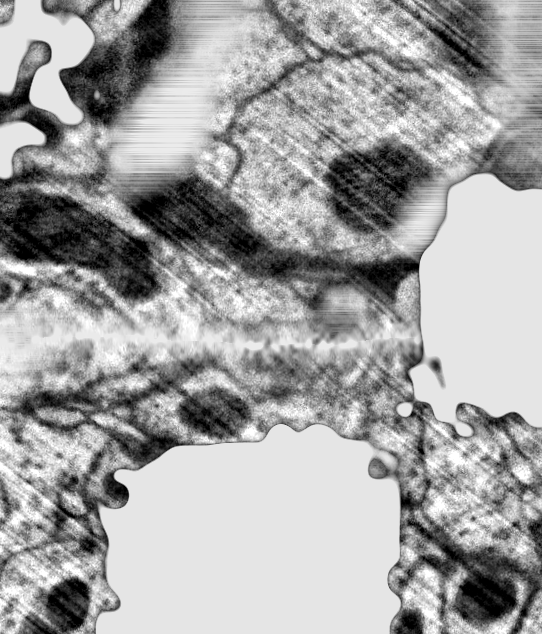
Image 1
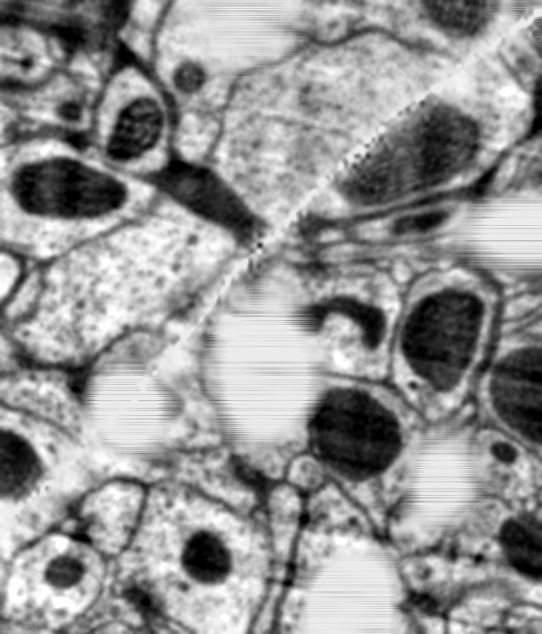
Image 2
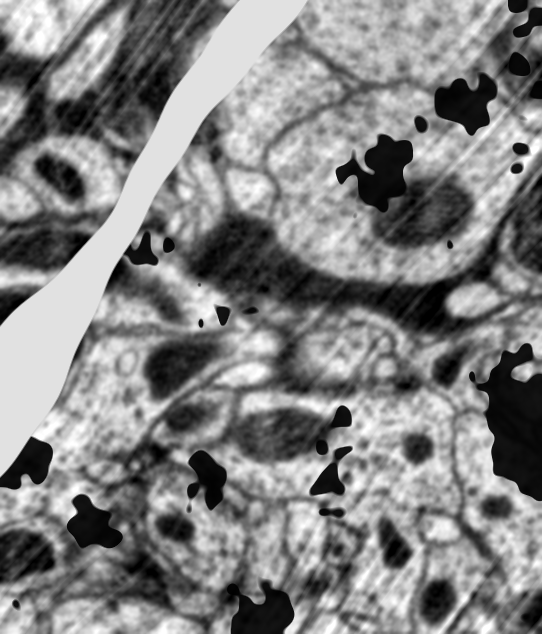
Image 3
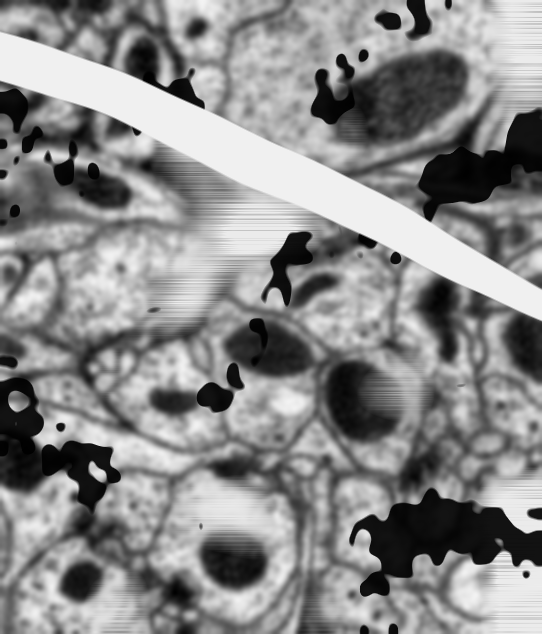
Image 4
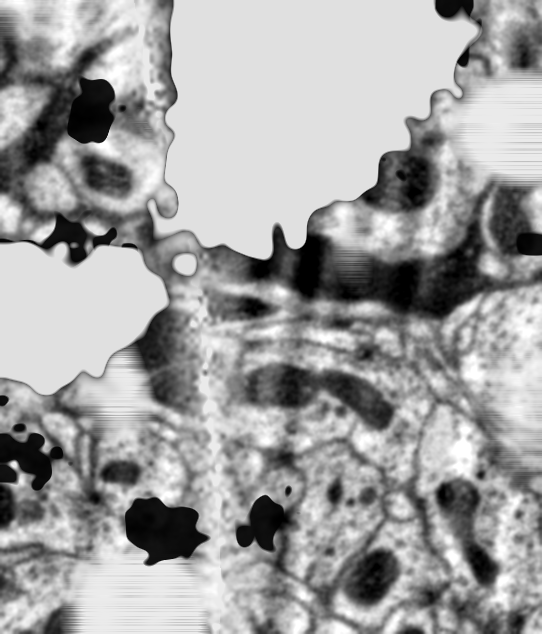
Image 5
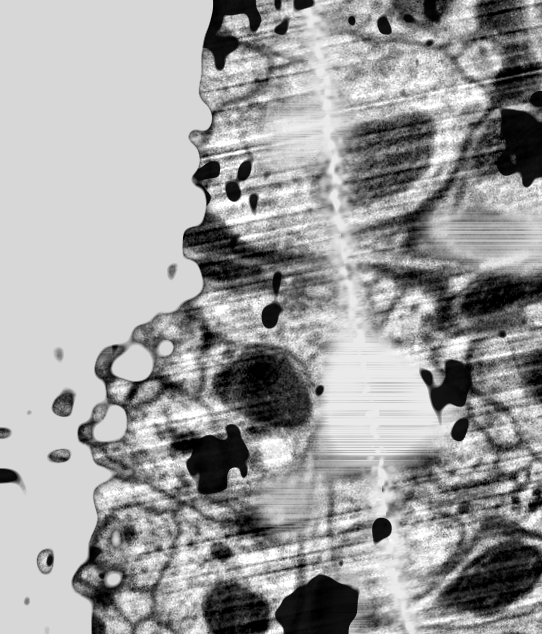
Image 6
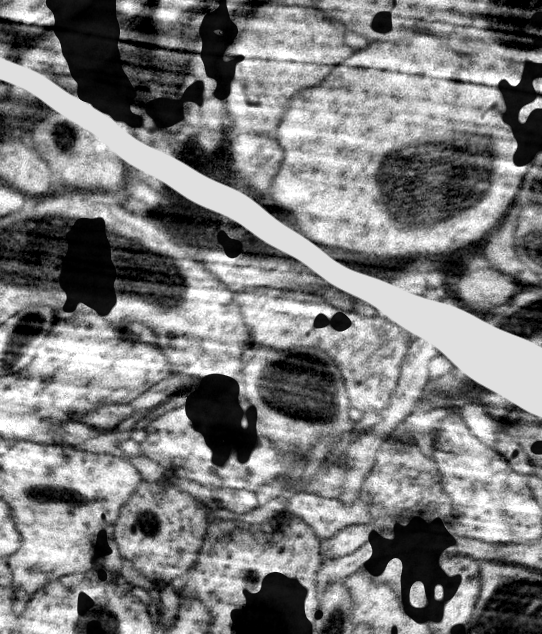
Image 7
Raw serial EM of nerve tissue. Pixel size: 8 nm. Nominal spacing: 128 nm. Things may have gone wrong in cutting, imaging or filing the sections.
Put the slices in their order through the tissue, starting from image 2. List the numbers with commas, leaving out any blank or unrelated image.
2, 4, 6, 7, 1, 3, 5

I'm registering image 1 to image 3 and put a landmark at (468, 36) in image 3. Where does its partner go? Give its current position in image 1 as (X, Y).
(429, 16)

